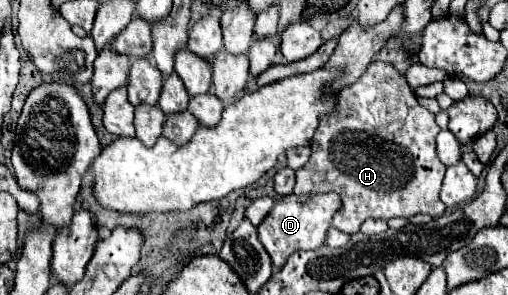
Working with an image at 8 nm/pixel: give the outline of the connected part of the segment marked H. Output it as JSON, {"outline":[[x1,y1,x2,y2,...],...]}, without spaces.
{"outline":[[373,61,367,67,367,71,361,75,361,79,357,83,349,85,349,87,343,87,337,97,339,97,339,111,335,115,321,117,319,127,315,131,315,137,311,141,311,157,309,157,307,165,297,171,295,193,297,195,317,195,317,193,325,193,325,191,335,191,341,197,343,207,335,213,333,227,341,229,343,233,357,233,365,219,383,219,383,221,389,221,391,217,413,217,417,213,427,213,431,217,441,217,445,213,445,205,439,199,439,189,441,189,441,181,443,181,443,175,445,175,445,165,441,163,441,159,437,159,437,151,435,151,435,137,437,137,437,133,441,129,435,123,435,115,417,103,417,97,415,97,413,89,409,87,409,83,405,83,405,75,399,73,391,63]]}

